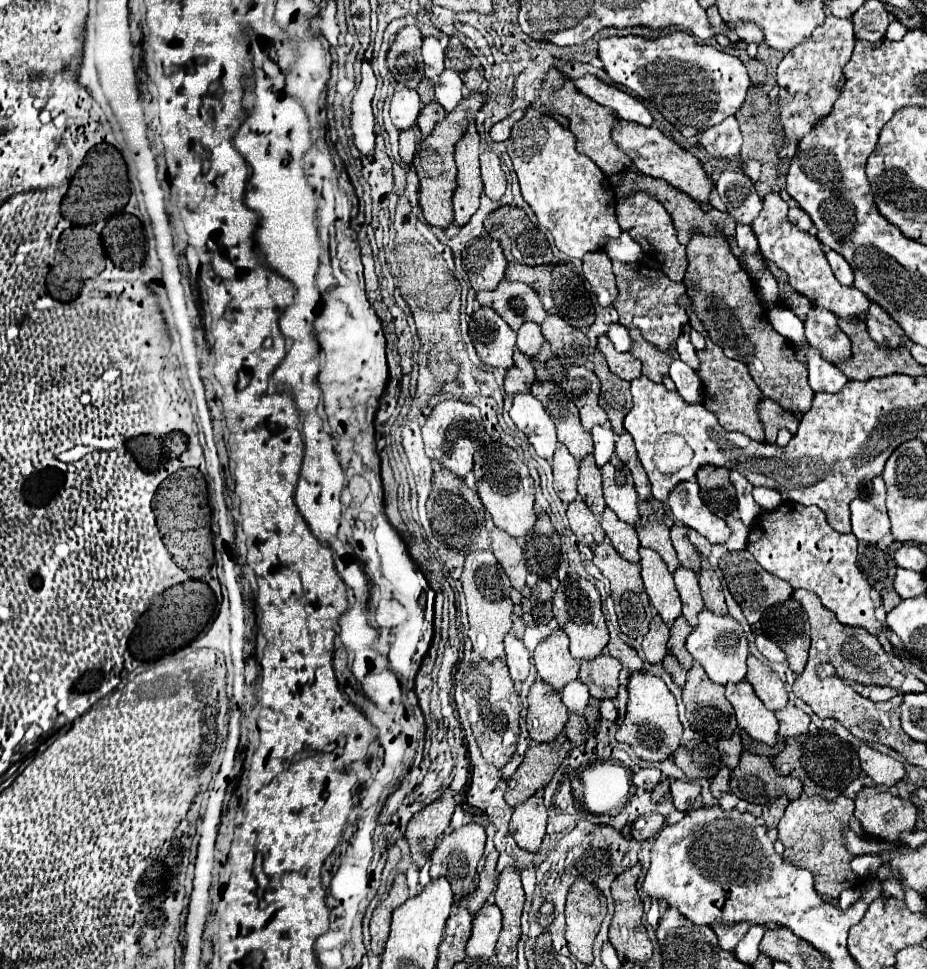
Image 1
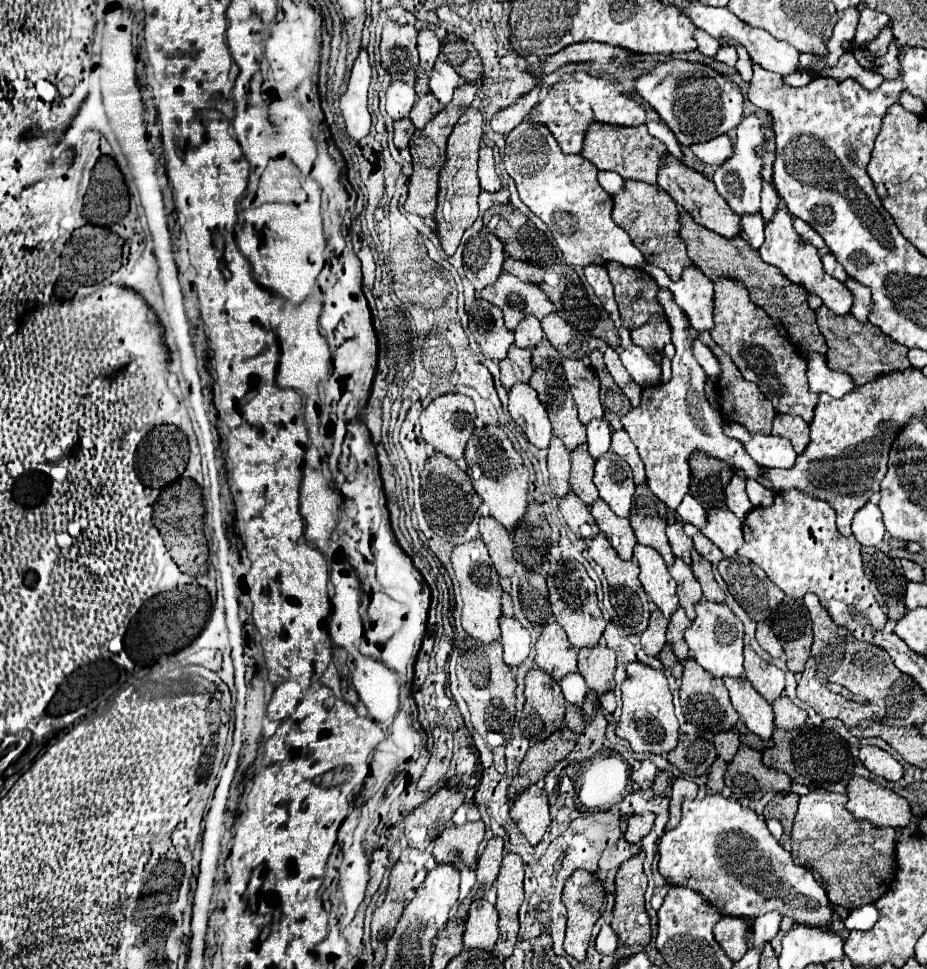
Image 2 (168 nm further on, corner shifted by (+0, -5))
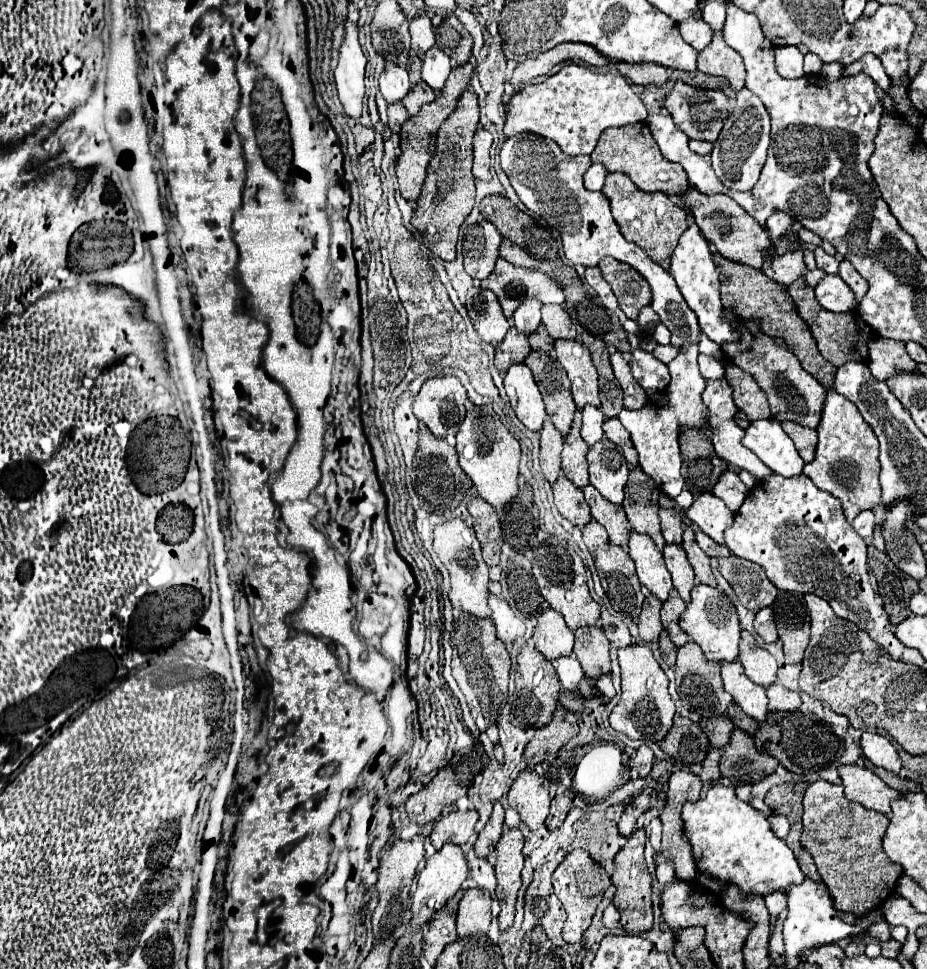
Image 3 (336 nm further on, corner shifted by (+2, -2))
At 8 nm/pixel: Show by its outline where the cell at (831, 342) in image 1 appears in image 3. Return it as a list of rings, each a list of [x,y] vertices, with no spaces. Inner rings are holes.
[[[802,250],[786,252],[784,256],[776,256],[776,260],[770,264],[774,272],[774,280],[782,286],[790,286],[794,280],[804,278],[810,286],[816,286],[818,280],[824,276],[822,270],[808,270],[802,260]]]

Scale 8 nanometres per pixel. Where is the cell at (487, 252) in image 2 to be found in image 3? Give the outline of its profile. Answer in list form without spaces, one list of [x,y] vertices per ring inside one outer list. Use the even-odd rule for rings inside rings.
[[[484,218],[464,230],[464,268],[472,278],[488,278],[494,270],[500,242],[500,232]]]

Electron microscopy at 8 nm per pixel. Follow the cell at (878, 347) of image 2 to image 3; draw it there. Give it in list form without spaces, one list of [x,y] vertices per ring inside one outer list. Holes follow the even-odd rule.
[[[802,278],[796,280],[794,284],[790,284],[788,288],[788,296],[792,296],[792,302],[796,306],[796,312],[800,314],[800,318],[806,322],[806,326],[810,328],[816,344],[818,344],[818,352],[832,362],[834,366],[842,366],[850,360],[858,360],[858,362],[868,362],[868,340],[876,338],[876,334],[868,328],[868,324],[858,316],[856,310],[846,312],[846,314],[834,314],[834,312],[826,312],[816,296],[814,296],[814,288],[808,286]]]

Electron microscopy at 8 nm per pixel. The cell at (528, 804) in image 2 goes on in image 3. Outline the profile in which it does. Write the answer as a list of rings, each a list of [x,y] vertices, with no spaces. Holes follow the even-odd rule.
[[[526,768],[516,776],[508,792],[510,806],[518,810],[522,822],[530,830],[536,830],[548,816],[550,810],[548,786],[550,782],[544,776],[536,774],[534,768]]]

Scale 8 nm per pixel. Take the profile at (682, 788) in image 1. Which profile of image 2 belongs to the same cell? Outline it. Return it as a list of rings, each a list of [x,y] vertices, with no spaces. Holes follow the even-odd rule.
[[[676,779],[672,785],[672,799],[670,799],[670,821],[666,825],[666,829],[674,829],[680,821],[680,807],[686,799],[696,799],[698,795],[698,785],[694,781],[686,781],[686,779]]]

